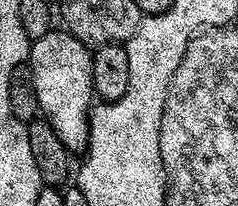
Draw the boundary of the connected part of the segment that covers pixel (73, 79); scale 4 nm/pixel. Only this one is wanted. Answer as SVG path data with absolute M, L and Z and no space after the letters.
M51 28L44 36L31 41L28 65L32 72L32 84L36 84L41 117L50 123L67 150L85 151L88 147L90 111L96 98L92 84L91 47L76 40L76 36L64 28Z

